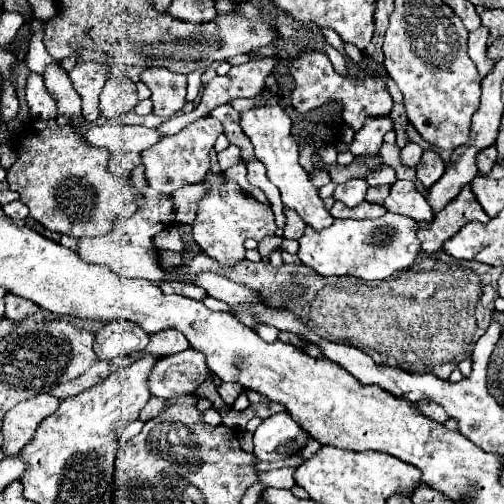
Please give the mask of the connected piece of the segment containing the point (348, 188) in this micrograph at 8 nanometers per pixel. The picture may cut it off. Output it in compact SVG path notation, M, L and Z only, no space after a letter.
M353 178L353 180L347 180L347 182L339 184L333 192L333 198L343 202L345 206L359 206L365 200L367 188L369 188L369 184L365 180Z

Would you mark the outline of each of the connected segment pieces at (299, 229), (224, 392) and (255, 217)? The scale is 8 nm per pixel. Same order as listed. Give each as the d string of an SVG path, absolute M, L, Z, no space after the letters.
M283 208L283 214L287 216L287 226L285 226L285 238L295 238L299 240L303 236L305 230L305 222L299 218L299 214L295 210Z
M223 382L217 390L219 390L221 398L223 398L229 406L237 400L237 396L239 396L239 394L243 394L243 386L241 386L241 384L237 384L237 382Z
M209 170L205 178L199 180L197 184L205 186L207 192L203 194L197 206L197 220L193 222L193 238L203 248L203 252L219 260L221 266L231 266L245 258L243 242L247 238L253 238L259 242L261 238L275 234L277 226L273 220L271 206L247 194L235 180L229 180L225 172Z

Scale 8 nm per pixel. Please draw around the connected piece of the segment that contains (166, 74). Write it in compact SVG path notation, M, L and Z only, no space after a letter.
M149 68L141 74L141 80L151 90L153 114L169 118L179 112L185 104L185 74L177 74L165 68Z

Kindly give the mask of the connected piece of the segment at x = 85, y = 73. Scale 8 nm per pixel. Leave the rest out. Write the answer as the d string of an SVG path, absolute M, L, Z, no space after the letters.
M83 60L69 70L73 88L83 100L83 116L87 122L95 122L99 114L99 92L107 80L107 66L103 62Z

